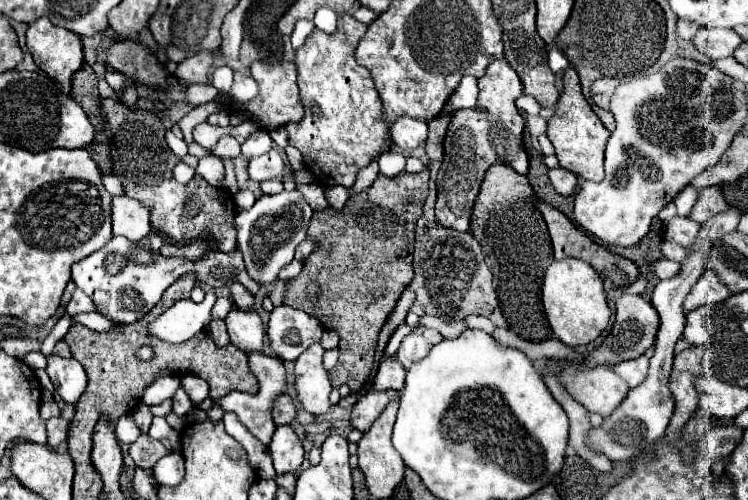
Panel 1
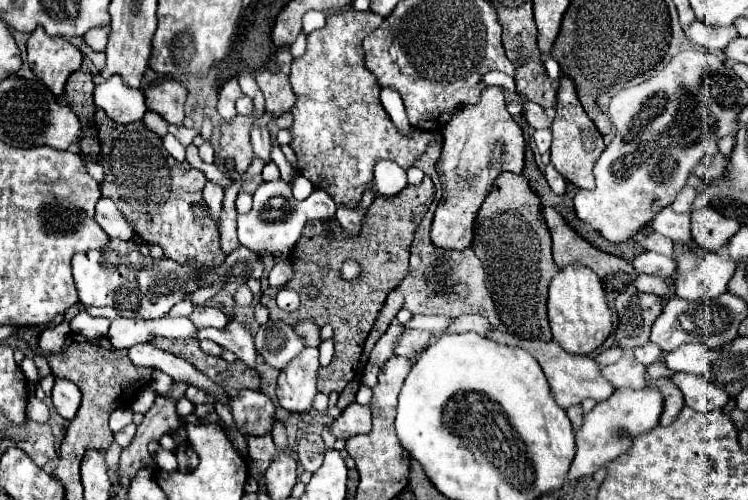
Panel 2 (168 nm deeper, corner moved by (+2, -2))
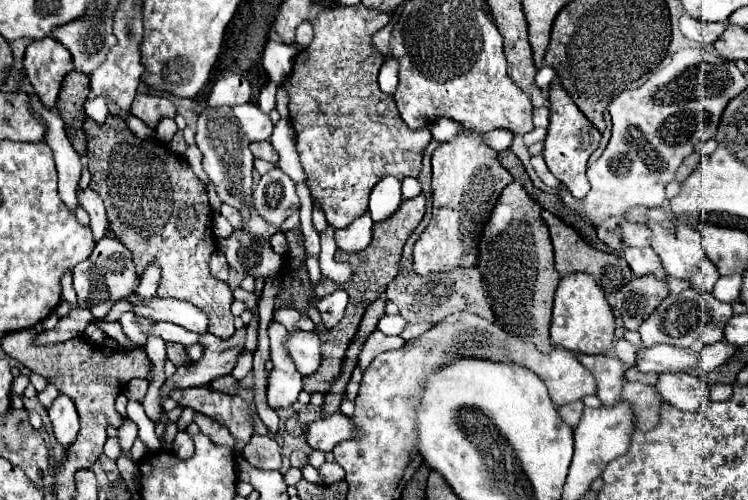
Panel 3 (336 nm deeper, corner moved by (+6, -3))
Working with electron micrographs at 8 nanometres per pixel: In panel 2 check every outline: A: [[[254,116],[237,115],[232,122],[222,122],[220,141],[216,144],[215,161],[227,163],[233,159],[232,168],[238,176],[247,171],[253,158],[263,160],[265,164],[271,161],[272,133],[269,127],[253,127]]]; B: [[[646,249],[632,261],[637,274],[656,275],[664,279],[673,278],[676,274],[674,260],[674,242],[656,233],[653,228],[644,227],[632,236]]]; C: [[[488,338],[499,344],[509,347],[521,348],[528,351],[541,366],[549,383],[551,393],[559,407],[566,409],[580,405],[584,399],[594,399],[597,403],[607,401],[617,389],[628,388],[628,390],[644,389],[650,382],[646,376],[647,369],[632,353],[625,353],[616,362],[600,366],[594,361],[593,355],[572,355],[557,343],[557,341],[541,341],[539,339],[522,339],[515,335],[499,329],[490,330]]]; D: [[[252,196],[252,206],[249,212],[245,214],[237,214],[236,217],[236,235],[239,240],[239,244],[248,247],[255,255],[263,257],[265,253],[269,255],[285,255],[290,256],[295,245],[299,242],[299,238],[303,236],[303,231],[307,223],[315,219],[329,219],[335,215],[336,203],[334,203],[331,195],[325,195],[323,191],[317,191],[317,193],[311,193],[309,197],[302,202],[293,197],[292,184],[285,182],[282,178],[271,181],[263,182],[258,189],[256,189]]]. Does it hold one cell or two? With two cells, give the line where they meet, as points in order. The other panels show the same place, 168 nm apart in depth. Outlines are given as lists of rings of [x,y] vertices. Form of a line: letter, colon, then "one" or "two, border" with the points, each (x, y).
A: two, border (252, 126), (249, 130), (249, 142), (253, 157)
B: two, border (646, 250), (659, 252), (673, 258)
C: two, border (600, 366), (599, 372), (615, 389)
D: one

